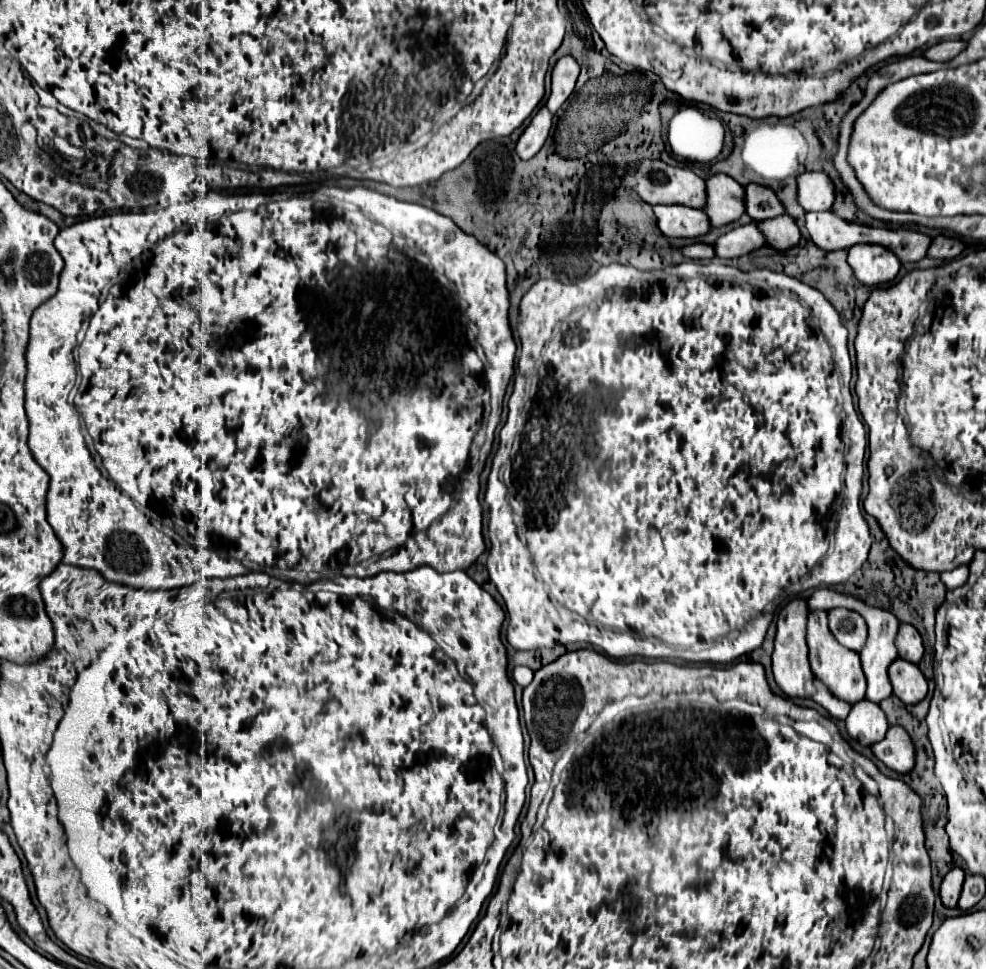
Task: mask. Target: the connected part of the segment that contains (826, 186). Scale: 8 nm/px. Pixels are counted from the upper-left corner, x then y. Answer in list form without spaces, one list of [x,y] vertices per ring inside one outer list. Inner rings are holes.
[[[801,173],[797,177],[797,203],[805,213],[829,211],[833,197],[833,183],[825,173]]]

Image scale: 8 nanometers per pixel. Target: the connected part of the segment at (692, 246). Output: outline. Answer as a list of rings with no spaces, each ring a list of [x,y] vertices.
[[[701,241],[683,245],[683,247],[681,247],[681,253],[683,253],[685,257],[689,257],[689,259],[711,259],[711,257],[715,257],[713,245],[707,245],[707,243],[701,243]]]

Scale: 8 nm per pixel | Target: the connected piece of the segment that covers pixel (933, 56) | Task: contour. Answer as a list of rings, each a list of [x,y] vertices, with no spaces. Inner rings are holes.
[[[939,41],[935,45],[931,45],[927,51],[923,51],[923,57],[925,59],[931,59],[931,61],[949,61],[953,59],[961,49],[965,47],[965,41]]]

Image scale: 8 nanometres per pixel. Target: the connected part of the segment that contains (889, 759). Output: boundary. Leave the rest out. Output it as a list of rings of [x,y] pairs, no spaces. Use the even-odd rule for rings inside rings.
[[[889,727],[883,741],[871,745],[873,755],[897,773],[909,773],[915,765],[915,749],[903,727]]]

